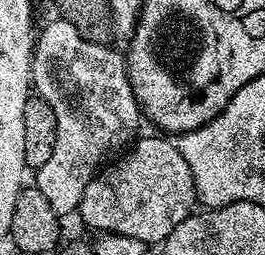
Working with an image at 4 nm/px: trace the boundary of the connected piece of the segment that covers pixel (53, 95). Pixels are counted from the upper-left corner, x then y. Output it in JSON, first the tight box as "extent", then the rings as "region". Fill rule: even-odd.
{"extent":[33,16,143,216],"region":[[[60,16],[54,19],[54,22],[47,23],[42,30],[40,27],[33,43],[33,90],[36,97],[51,104],[57,129],[55,149],[47,159],[47,164],[36,170],[35,185],[39,192],[43,192],[43,196],[47,196],[47,204],[55,208],[57,215],[65,216],[80,207],[83,192],[93,175],[138,137],[137,129],[143,123],[143,115],[129,86],[124,53],[120,49],[112,50],[105,42],[92,42],[79,36],[75,24]]]}

